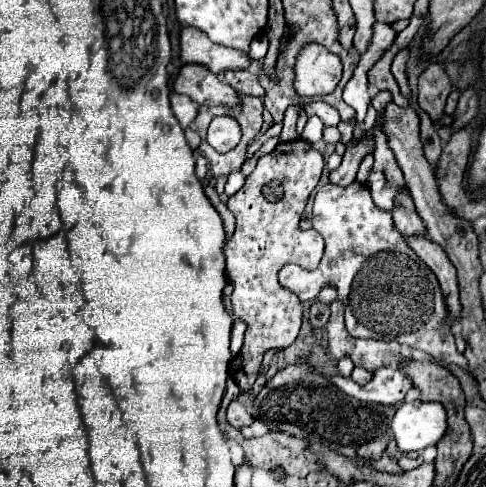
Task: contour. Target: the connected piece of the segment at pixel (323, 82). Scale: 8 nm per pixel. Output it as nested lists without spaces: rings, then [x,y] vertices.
[[[319,44],[301,50],[295,64],[295,90],[301,96],[323,96],[341,80],[341,60]]]

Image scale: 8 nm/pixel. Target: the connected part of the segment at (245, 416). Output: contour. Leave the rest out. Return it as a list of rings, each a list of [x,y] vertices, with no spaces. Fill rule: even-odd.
[[[235,400],[227,408],[227,420],[235,428],[243,428],[243,426],[251,426],[253,424],[253,416],[247,412],[247,408],[243,404],[235,402]]]

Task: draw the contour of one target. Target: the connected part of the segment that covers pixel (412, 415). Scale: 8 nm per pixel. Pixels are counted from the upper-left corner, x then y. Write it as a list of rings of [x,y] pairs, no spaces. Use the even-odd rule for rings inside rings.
[[[405,402],[395,412],[391,428],[401,452],[419,452],[431,444],[437,444],[445,434],[445,410],[439,402]]]

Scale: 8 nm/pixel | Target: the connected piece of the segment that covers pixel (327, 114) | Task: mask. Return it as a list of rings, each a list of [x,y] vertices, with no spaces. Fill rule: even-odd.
[[[311,102],[305,106],[307,116],[319,116],[325,126],[337,126],[341,122],[339,112],[327,102]]]

